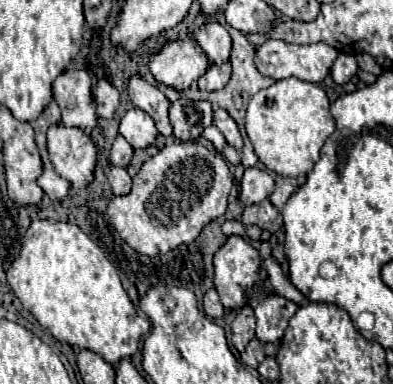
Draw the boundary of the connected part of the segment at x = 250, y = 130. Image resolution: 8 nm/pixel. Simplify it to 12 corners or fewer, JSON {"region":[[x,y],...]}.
{"region":[[281,79],[253,95],[259,161],[301,177],[335,131],[319,85]]}

